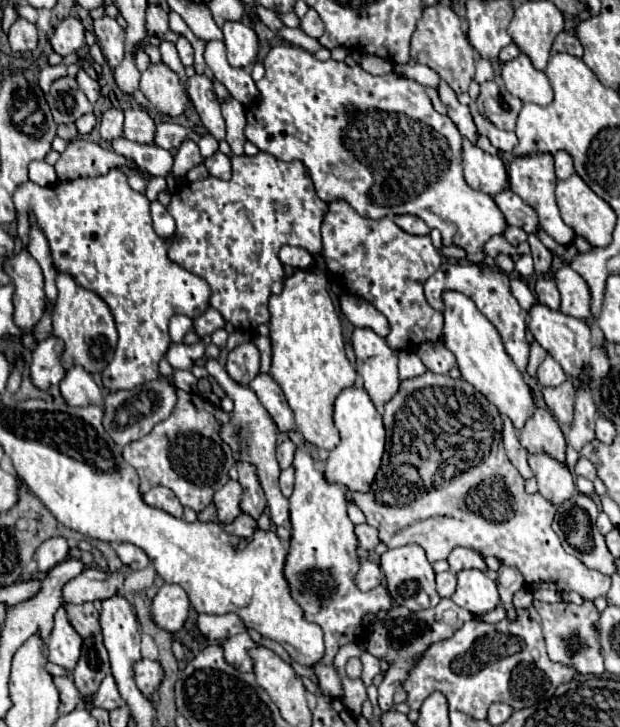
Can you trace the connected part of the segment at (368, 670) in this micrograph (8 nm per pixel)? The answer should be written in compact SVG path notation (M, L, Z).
M365 651L365 653L361 655L361 661L363 661L363 673L361 673L361 679L363 679L365 685L371 685L373 677L381 671L381 669L379 669L379 659Z

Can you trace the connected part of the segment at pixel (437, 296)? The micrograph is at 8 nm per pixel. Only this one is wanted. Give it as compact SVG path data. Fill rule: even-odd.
M443 263L425 283L425 297L427 297L429 305L437 311L443 311L441 295L443 295L443 291L449 291L449 289L461 291L473 299L473 303L481 309L481 313L497 327L497 331L503 339L503 345L505 345L507 353L511 355L513 363L517 365L517 369L521 373L525 373L527 359L529 359L529 343L525 339L525 327L527 327L525 317L527 317L527 313L519 307L517 299L511 295L509 275L505 275L499 269L493 269L487 265L477 265L477 263Z

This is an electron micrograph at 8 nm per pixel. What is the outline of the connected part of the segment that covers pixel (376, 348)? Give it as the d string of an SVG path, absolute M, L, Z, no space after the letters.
M369 327L355 329L351 341L357 355L357 373L363 377L371 401L381 411L399 389L397 355Z

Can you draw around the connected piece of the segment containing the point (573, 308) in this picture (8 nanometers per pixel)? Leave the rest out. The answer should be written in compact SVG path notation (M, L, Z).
M569 265L559 269L553 275L557 289L561 293L561 307L559 311L565 315L571 315L575 319L581 321L589 321L591 319L591 311L589 311L589 301L591 301L591 293L589 287L585 283L585 279L575 273Z

